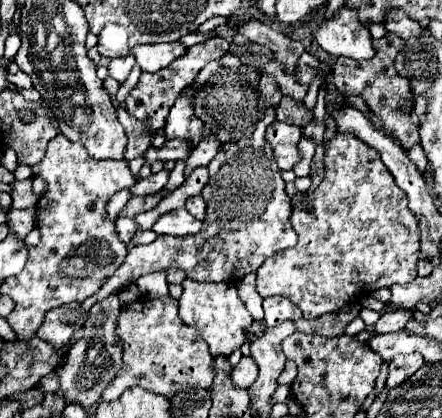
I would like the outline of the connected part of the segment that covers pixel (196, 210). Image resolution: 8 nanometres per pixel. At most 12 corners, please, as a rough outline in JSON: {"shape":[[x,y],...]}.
{"shape":[[201,195],[189,197],[185,203],[193,217],[205,217]]}

